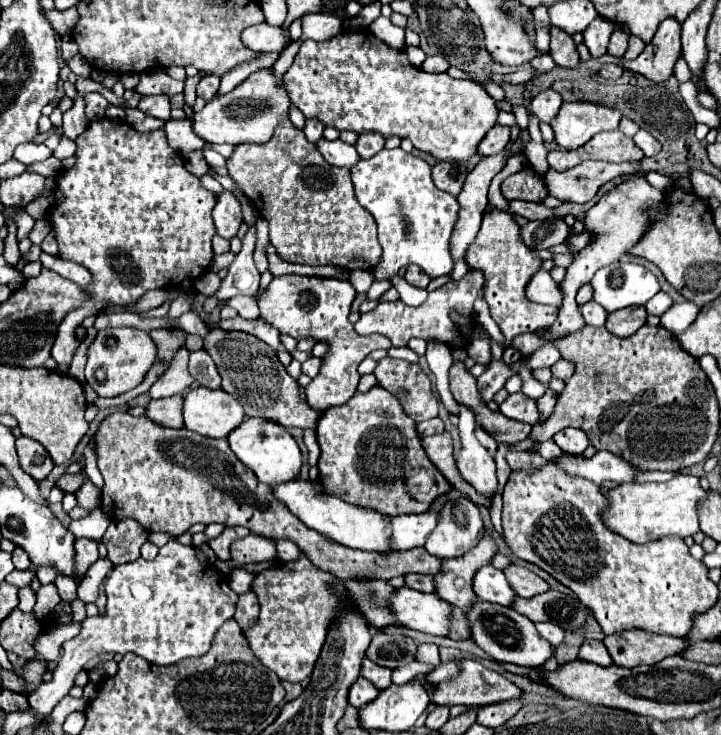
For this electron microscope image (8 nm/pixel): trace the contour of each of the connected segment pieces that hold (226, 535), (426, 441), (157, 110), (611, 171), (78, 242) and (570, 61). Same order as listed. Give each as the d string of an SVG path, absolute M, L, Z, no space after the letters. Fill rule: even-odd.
M237 526L237 528L225 528L217 538L213 538L209 542L209 546L215 550L217 558L219 560L229 560L229 546L235 542L235 540L241 540L249 534L249 530Z
M449 432L435 434L435 436L423 436L423 448L425 448L429 460L437 466L437 470L447 478L449 484L453 484L457 490L467 494L475 504L483 504L487 508L491 506L491 500L479 498L475 494L475 490L461 478L457 464L455 464L455 456L453 456L453 438Z
M157 94L157 96L143 96L139 100L139 106L137 106L141 112L149 114L149 116L155 116L155 118L161 118L161 120L169 120L169 112L171 112L171 102L169 98L165 98L163 94Z
M587 160L565 172L549 170L543 178L545 178L545 186L549 186L549 196L583 204L589 202L605 182L619 176L637 174L639 170L641 170L641 162L613 164L613 162Z
M99 118L89 122L89 128L75 142L75 164L55 176L55 188L63 192L63 200L51 208L49 222L57 234L59 256L83 264L95 276L95 282L87 288L89 302L69 312L57 330L51 356L65 366L71 364L79 348L75 330L87 316L99 314L105 306L133 304L147 290L173 288L183 280L195 280L207 270L213 260L211 238L215 234L211 210L217 202L217 196L201 188L199 178L185 168L181 154L167 144L165 130L137 132L127 122Z
M555 26L549 28L549 34L551 34L551 50L549 50L549 54L553 56L553 60L559 66L575 68L577 62L579 62L579 54L577 54L577 46L575 46L573 38L569 34L565 34L563 30L555 28Z

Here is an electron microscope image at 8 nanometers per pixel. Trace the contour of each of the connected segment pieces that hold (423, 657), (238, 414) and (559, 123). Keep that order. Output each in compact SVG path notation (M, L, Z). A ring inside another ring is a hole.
M423 644L423 646L419 646L417 660L433 664L433 666L439 666L439 662L441 662L439 660L439 646L437 644Z
M191 388L183 398L183 424L201 436L225 438L243 418L241 404L221 388Z
M565 102L553 120L557 144L567 150L575 150L589 142L597 132L615 130L619 126L621 112L605 106L593 106L589 102Z

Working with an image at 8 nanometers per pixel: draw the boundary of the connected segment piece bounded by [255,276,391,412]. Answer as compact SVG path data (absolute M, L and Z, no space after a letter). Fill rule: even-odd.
M277 276L271 280L265 292L257 292L255 300L261 310L261 318L273 324L281 334L289 334L293 338L317 338L331 346L329 354L323 358L321 372L313 378L313 382L305 388L307 404L323 412L331 406L345 404L355 392L359 384L359 362L375 348L391 348L391 342L379 334L359 336L349 322L349 308L355 300L355 288L347 280L339 278L319 278L319 276Z

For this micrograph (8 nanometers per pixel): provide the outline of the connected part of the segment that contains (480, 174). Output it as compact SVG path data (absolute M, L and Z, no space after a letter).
M519 138L513 142L509 152L489 156L481 160L471 174L467 174L467 180L463 184L461 194L457 196L461 208L459 208L459 218L457 226L453 228L453 238L451 238L451 254L453 262L461 260L465 256L465 250L473 244L473 238L477 236L477 230L481 226L481 218L487 206L487 190L497 172L505 166L507 156L517 154L519 150Z

